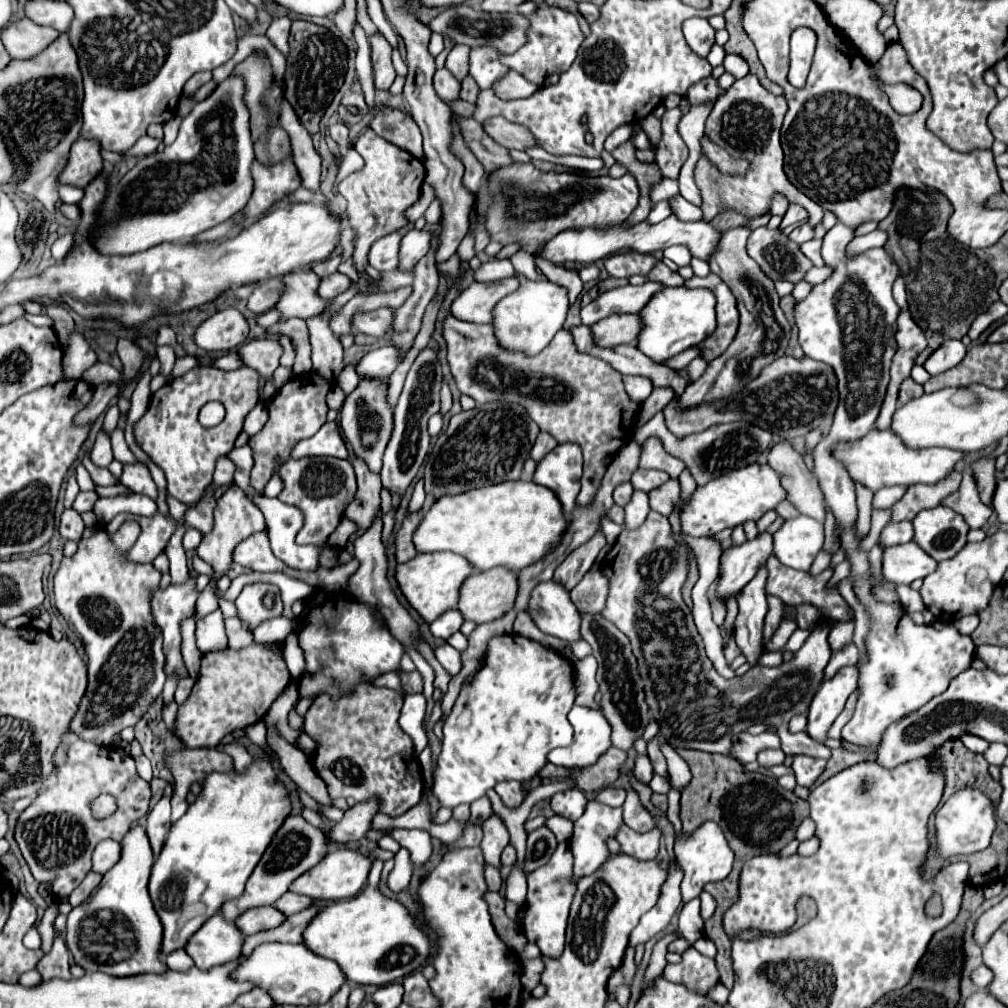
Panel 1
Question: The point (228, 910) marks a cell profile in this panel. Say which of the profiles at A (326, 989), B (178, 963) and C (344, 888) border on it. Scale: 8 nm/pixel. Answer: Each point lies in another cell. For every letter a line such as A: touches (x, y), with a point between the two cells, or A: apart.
A: apart
B: apart
C: touches (308, 869)

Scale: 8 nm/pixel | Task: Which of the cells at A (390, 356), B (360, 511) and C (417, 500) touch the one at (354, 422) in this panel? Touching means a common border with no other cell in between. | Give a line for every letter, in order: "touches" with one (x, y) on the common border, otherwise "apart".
A: touches (370, 378)
B: touches (366, 463)
C: apart

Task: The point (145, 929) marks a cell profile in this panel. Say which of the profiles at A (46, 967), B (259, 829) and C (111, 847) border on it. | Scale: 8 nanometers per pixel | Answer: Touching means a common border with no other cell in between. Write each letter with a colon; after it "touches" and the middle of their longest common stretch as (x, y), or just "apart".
A: touches (68, 948)
B: touches (155, 910)
C: touches (116, 861)

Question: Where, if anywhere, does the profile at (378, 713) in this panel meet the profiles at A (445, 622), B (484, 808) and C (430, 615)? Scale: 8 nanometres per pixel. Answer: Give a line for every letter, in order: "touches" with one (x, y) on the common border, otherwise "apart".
A: apart
B: apart
C: apart

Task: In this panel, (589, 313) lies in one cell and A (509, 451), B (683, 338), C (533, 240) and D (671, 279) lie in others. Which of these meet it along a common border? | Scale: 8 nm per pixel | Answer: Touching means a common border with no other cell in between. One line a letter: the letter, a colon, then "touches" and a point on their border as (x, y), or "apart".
A: apart
B: touches (649, 300)
C: apart
D: touches (656, 282)

